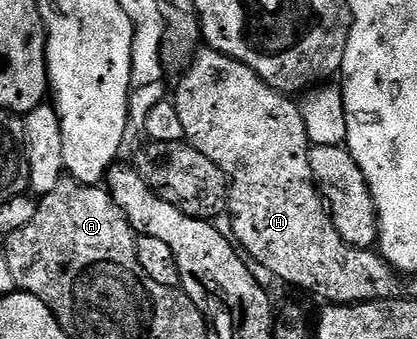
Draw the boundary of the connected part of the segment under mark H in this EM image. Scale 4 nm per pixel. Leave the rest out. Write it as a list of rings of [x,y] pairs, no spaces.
[[[210,49],[197,50],[179,80],[179,88],[173,91],[173,102],[181,116],[185,140],[205,153],[205,157],[227,175],[230,183],[229,215],[235,218],[231,223],[235,230],[233,239],[248,256],[252,255],[250,258],[254,262],[265,265],[280,284],[288,283],[291,287],[312,291],[331,305],[394,299],[400,294],[400,276],[394,270],[384,269],[382,255],[371,249],[351,247],[341,233],[337,233],[331,212],[313,177],[313,145],[305,133],[305,117],[301,117],[299,103],[291,100],[294,98],[290,94],[274,91],[257,77],[257,73],[253,73],[253,69],[249,69],[249,65]]]

